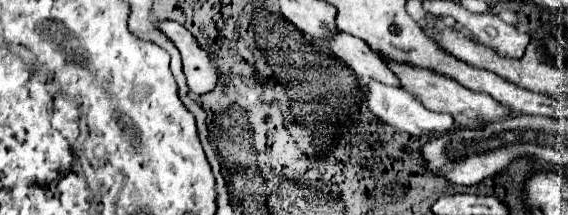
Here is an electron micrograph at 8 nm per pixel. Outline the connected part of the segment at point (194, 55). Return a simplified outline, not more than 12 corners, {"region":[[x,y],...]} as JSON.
{"region":[[174,20],[156,28],[182,54],[194,94],[216,86],[216,68],[194,36]]}

